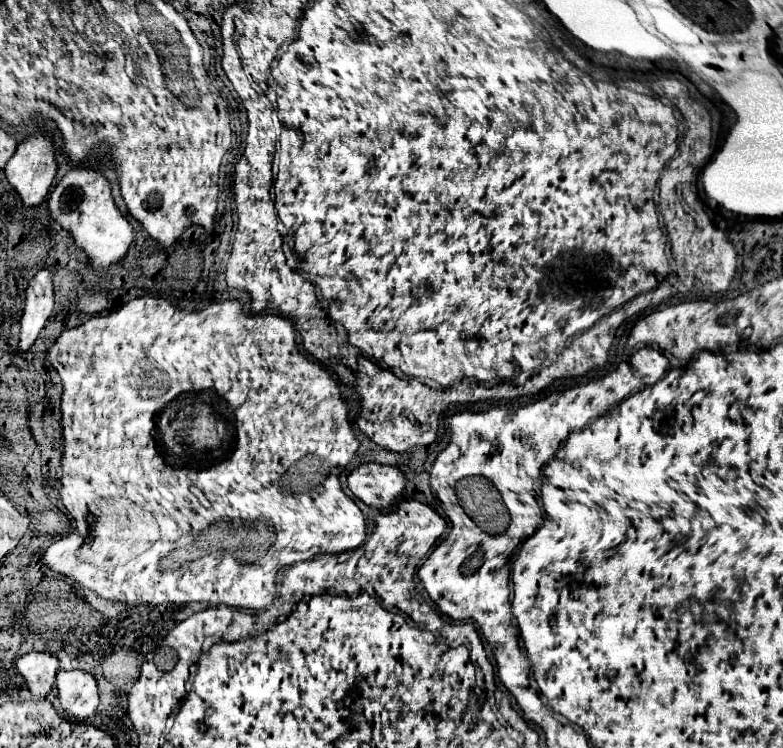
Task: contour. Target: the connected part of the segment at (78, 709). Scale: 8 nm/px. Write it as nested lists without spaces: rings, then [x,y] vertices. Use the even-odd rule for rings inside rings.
[[[59,670],[57,698],[61,708],[75,720],[87,720],[99,704],[95,678],[83,670]]]

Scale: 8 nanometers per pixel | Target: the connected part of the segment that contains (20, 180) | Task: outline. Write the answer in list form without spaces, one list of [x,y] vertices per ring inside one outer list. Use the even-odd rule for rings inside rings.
[[[35,134],[27,142],[19,144],[13,158],[5,166],[5,176],[13,186],[13,190],[21,196],[23,206],[41,206],[45,202],[49,194],[49,186],[55,178],[55,172],[57,172],[55,146],[53,146],[53,140],[43,134]]]

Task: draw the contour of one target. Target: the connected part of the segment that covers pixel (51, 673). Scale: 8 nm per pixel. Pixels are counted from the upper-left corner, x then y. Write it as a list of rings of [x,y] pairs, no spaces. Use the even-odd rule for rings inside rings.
[[[29,652],[17,658],[17,670],[25,678],[27,690],[35,698],[45,698],[55,684],[55,674],[59,670],[59,660],[51,654]]]

